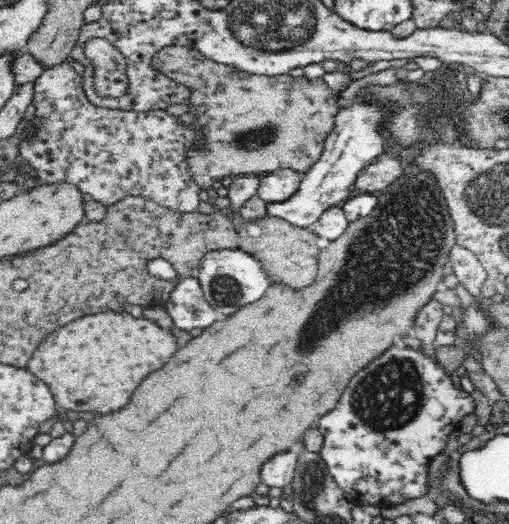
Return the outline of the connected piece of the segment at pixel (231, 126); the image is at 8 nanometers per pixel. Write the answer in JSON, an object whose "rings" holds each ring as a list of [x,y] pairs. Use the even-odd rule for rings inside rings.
{"rings":[[[167,46],[162,48],[154,55],[152,67],[157,71],[162,72],[166,77],[173,79],[175,82],[187,85],[194,90],[190,101],[186,103],[189,107],[191,107],[188,117],[203,128],[201,133],[197,133],[197,137],[203,138],[203,145],[200,145],[198,148],[193,146],[189,156],[191,174],[194,175],[195,182],[199,184],[199,187],[202,190],[209,189],[215,181],[221,181],[226,176],[234,177],[244,173],[250,174],[253,172],[253,174],[261,176],[269,174],[273,170],[283,168],[291,169],[301,175],[304,174],[312,166],[312,164],[317,163],[317,160],[321,157],[325,137],[331,133],[331,129],[333,128],[333,125],[335,125],[335,112],[339,111],[337,93],[333,90],[329,90],[329,85],[325,84],[322,78],[307,80],[305,77],[295,78],[290,74],[280,74],[275,76],[249,74],[239,68],[225,65],[223,63],[212,62],[210,58],[203,55],[199,50],[185,46]]]}

